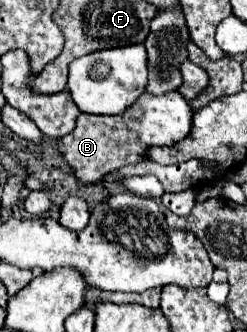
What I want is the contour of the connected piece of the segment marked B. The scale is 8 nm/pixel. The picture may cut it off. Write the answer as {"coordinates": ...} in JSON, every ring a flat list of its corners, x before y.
{"coordinates":[[166,92,160,96,142,94,142,98,138,98,138,102,134,102,134,106,130,106,124,114,118,114,118,116,80,114,76,118,76,128,70,134,66,134,64,138,58,138,56,146,58,146,58,152,62,154,62,158,68,162,68,166,74,170,78,184,80,186,92,186,102,176,110,174,116,168,140,162,148,148,152,148,152,146,174,146,176,142,186,138,186,134,190,132,190,126,192,126,192,114,194,112,192,112,190,104,178,92]]}

